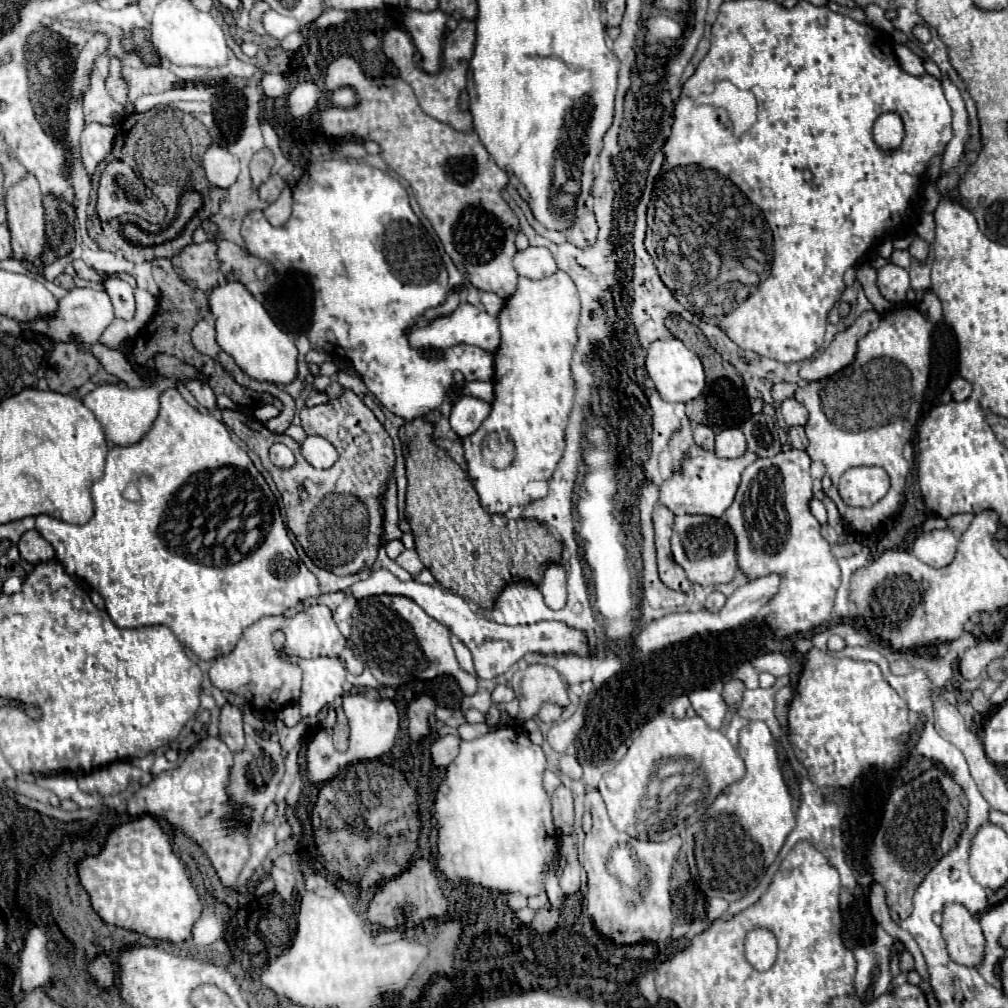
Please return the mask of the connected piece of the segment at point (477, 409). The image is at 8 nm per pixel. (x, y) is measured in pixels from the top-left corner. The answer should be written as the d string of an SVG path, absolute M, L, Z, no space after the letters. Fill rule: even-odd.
M461 396L455 404L453 404L453 412L451 412L451 428L459 434L471 434L471 428L481 426L481 422L489 416L491 404L475 398L475 396Z

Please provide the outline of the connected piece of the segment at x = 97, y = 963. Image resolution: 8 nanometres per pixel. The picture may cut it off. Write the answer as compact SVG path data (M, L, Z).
M101 952L97 954L89 964L87 964L87 972L91 974L93 980L97 980L97 984L101 984L101 988L111 988L115 982L115 968L113 962L109 958L109 954Z

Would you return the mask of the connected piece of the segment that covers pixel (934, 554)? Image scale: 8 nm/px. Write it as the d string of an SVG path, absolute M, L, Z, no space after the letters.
M935 530L929 534L921 534L915 540L913 554L933 568L943 568L955 558L957 542L959 540L951 530Z

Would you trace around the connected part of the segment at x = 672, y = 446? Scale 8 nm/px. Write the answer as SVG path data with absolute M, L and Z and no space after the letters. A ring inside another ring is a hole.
M681 426L669 440L669 450L673 454L673 468L677 470L687 456L689 446L693 444L693 430L691 426Z

